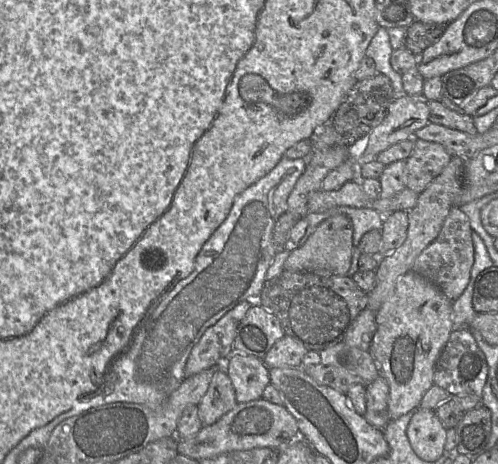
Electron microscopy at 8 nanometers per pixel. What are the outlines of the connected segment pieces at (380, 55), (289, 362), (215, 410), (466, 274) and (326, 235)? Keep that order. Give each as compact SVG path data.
M379 26L366 49L365 55L374 60L377 73L383 74L391 80L397 98L398 96L405 96L406 93L402 86L402 75L397 73L391 66L390 58L392 52L393 49L387 29Z
M284 335L267 352L263 361L269 368L302 367L303 357L309 350L294 338Z
M218 368L207 392L198 404L199 418L204 426L212 425L232 410L237 403L230 377L224 368Z
M452 206L436 239L415 259L411 271L438 287L451 301L462 295L470 280L474 263L472 229L460 207Z
M337 215L321 222L307 241L292 250L285 260L284 270L308 271L320 276L345 276L352 258L353 224L349 217Z

